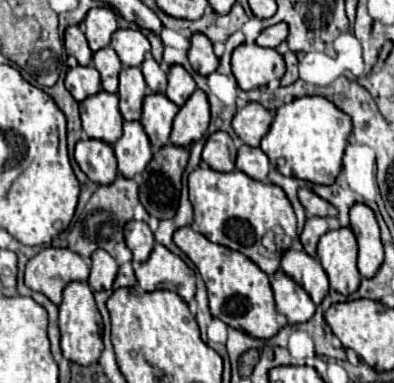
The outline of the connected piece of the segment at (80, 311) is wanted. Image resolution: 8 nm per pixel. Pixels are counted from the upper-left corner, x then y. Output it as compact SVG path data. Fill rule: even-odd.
M70 283L64 289L64 299L60 303L60 347L62 347L62 355L68 361L74 361L78 365L92 365L98 361L104 345L102 345L102 317L100 311L94 303L94 295L90 291L90 287L86 283Z

